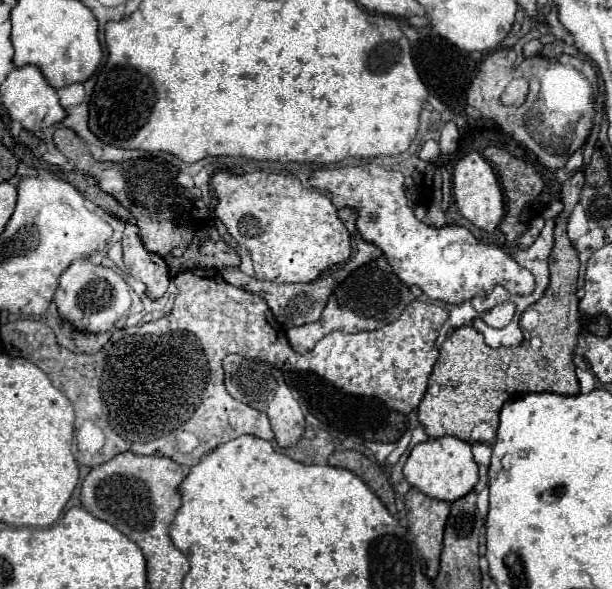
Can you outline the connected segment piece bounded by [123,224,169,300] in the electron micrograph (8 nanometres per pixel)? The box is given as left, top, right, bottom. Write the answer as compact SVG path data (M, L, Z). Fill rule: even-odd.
M127 224L123 232L123 262L127 272L147 286L145 294L151 300L159 300L169 288L169 270L161 256L143 248L135 224Z

